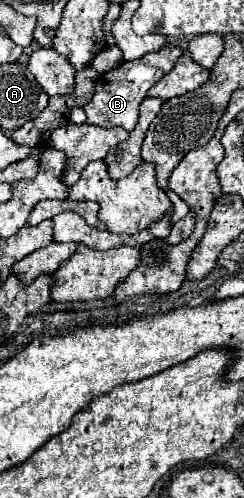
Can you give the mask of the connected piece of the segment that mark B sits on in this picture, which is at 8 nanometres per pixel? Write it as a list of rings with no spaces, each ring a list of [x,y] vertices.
[[[167,45],[161,51],[149,53],[141,59],[123,61],[113,71],[99,75],[99,79],[95,83],[93,99],[83,107],[83,111],[87,115],[87,123],[99,125],[99,127],[123,127],[127,131],[133,131],[137,117],[139,117],[139,103],[145,99],[147,91],[173,69],[175,61],[181,55],[183,55],[183,51],[179,47]]]

